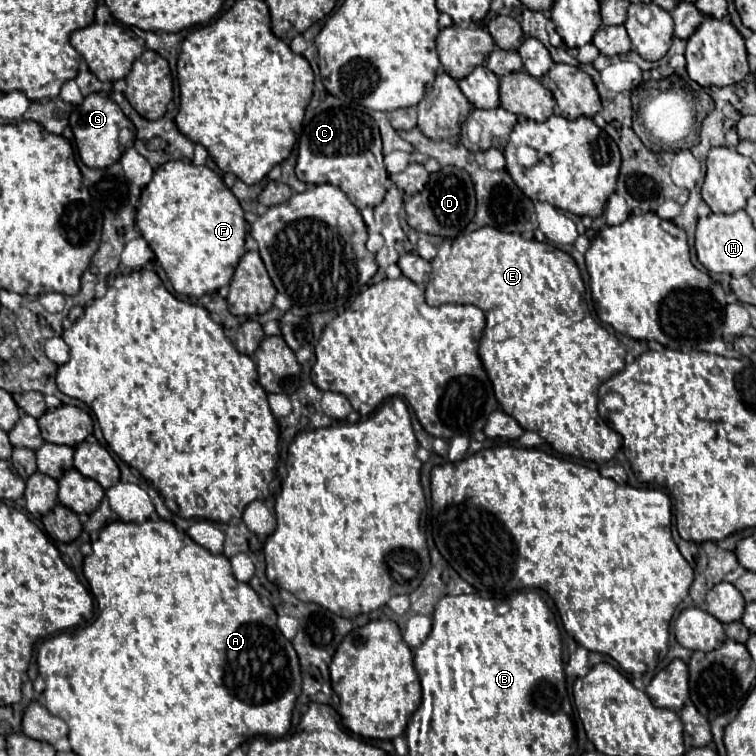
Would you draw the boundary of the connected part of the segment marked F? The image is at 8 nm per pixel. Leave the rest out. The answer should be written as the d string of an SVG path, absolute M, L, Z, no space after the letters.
M167 161L153 173L153 179L141 193L137 227L145 241L151 245L155 259L165 269L173 289L189 297L215 293L229 285L235 267L245 253L245 217L237 197L231 193L231 189L225 187L223 179L215 171L205 165L197 167L191 161Z

